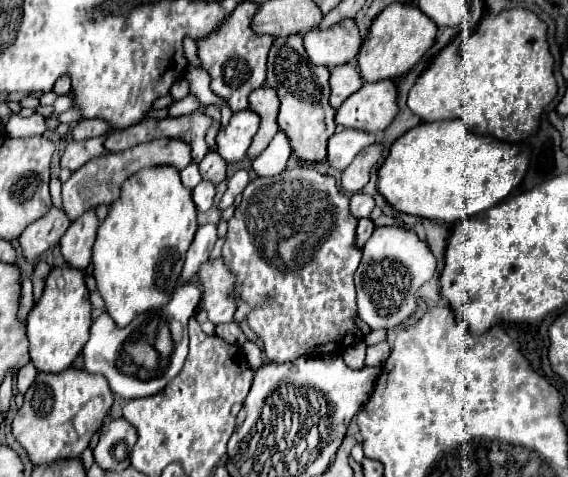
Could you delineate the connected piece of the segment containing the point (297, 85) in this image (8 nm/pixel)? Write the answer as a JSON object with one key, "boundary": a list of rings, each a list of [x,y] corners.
{"boundary":[[[295,34],[289,38],[275,38],[269,52],[265,84],[271,86],[281,100],[277,122],[279,130],[285,132],[291,142],[293,156],[297,156],[301,164],[315,164],[325,160],[327,140],[335,132],[335,110],[329,104],[329,70],[309,62],[301,36]]]}

